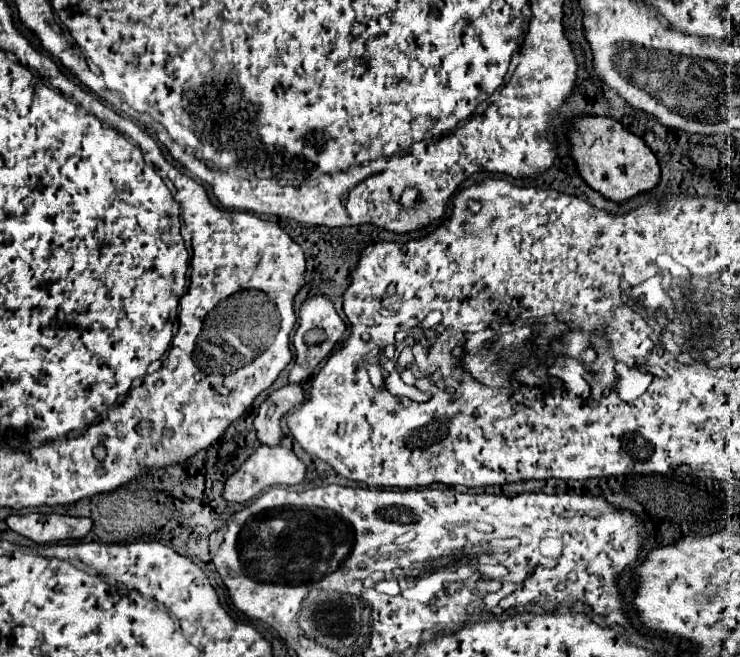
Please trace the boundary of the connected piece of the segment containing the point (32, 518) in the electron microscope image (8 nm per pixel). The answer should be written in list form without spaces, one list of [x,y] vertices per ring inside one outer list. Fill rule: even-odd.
[[[28,513],[28,515],[10,515],[6,525],[32,539],[34,543],[56,543],[66,539],[82,539],[90,527],[92,519],[88,517],[70,517],[70,515],[44,515],[44,513]]]

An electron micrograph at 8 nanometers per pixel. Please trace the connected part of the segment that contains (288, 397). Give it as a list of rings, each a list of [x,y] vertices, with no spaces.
[[[286,385],[274,391],[258,409],[254,419],[254,429],[258,433],[258,441],[264,445],[280,443],[280,419],[296,405],[304,401],[304,391],[300,385]]]

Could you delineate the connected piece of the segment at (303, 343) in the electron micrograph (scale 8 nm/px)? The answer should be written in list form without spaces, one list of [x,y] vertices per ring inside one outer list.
[[[312,295],[308,297],[302,307],[300,307],[300,325],[298,325],[298,331],[294,335],[294,349],[296,349],[296,363],[290,371],[290,377],[288,381],[290,383],[302,383],[304,379],[308,379],[314,369],[318,367],[318,363],[332,351],[332,347],[340,341],[342,333],[344,333],[346,325],[344,321],[340,319],[340,315],[336,313],[332,301],[324,295]]]

